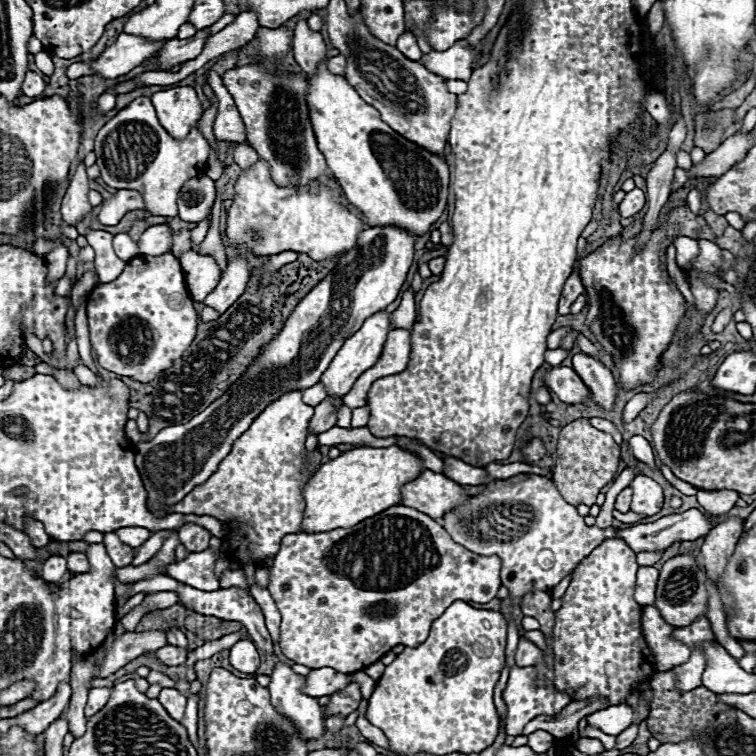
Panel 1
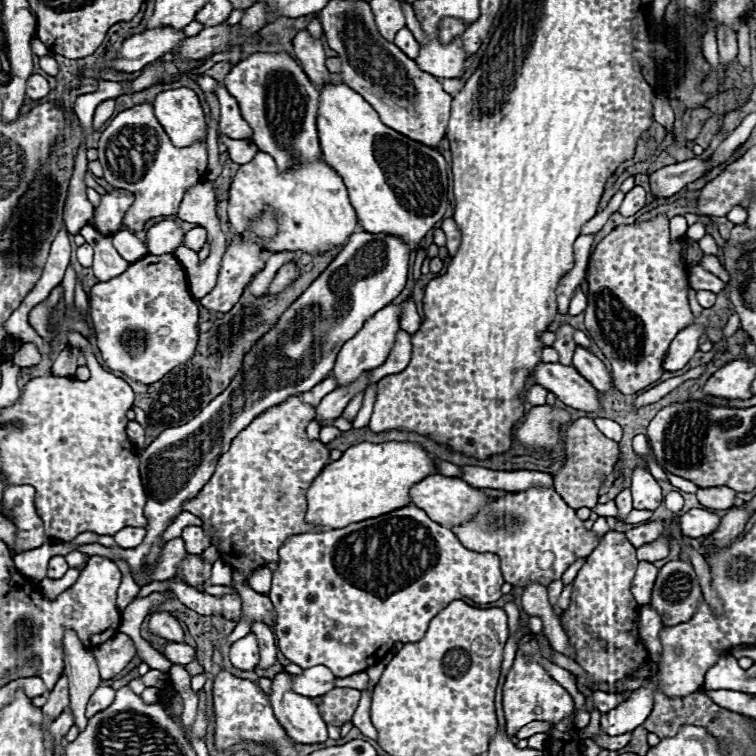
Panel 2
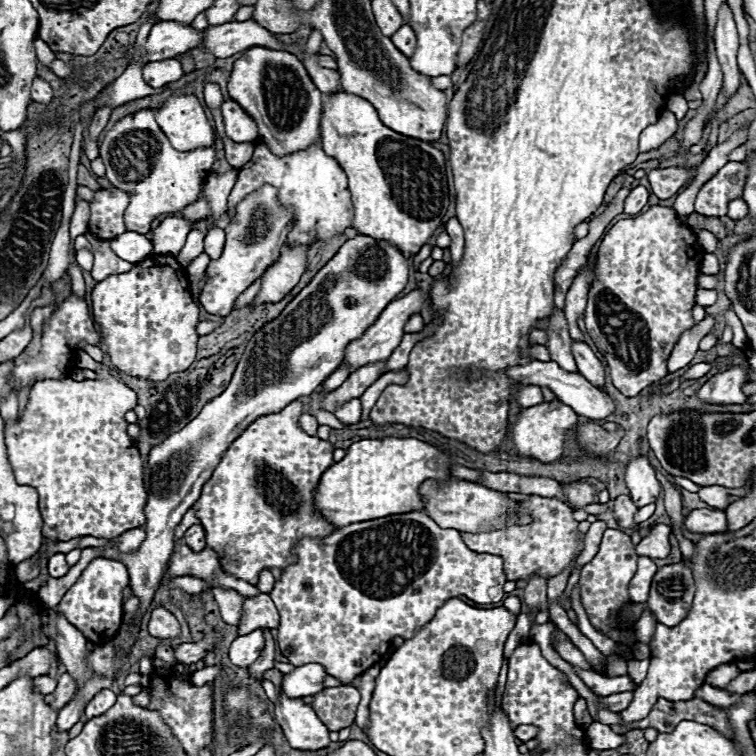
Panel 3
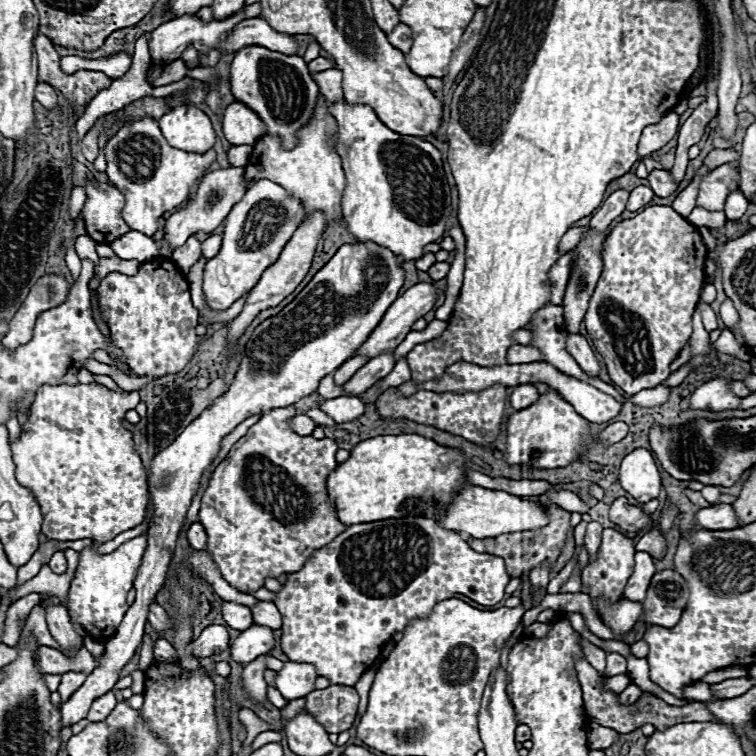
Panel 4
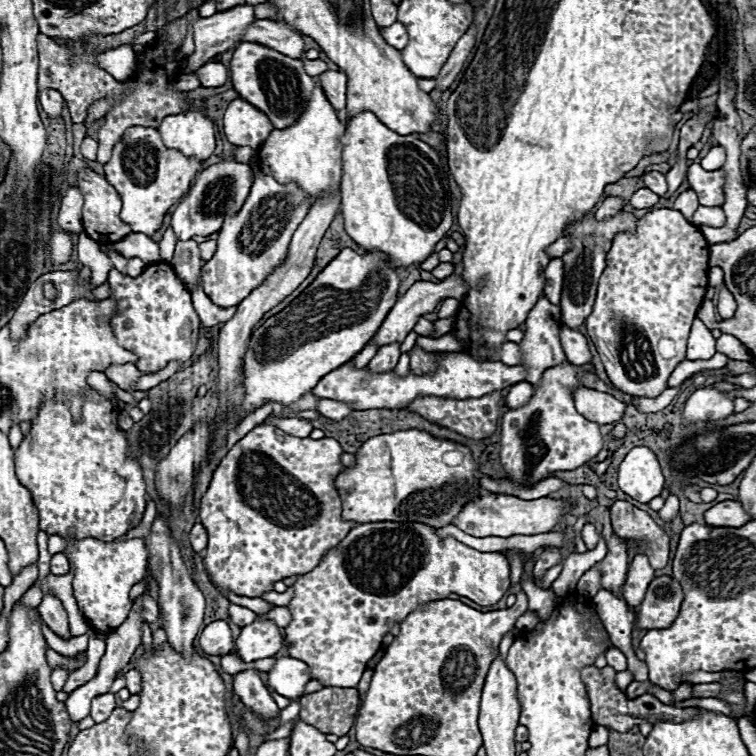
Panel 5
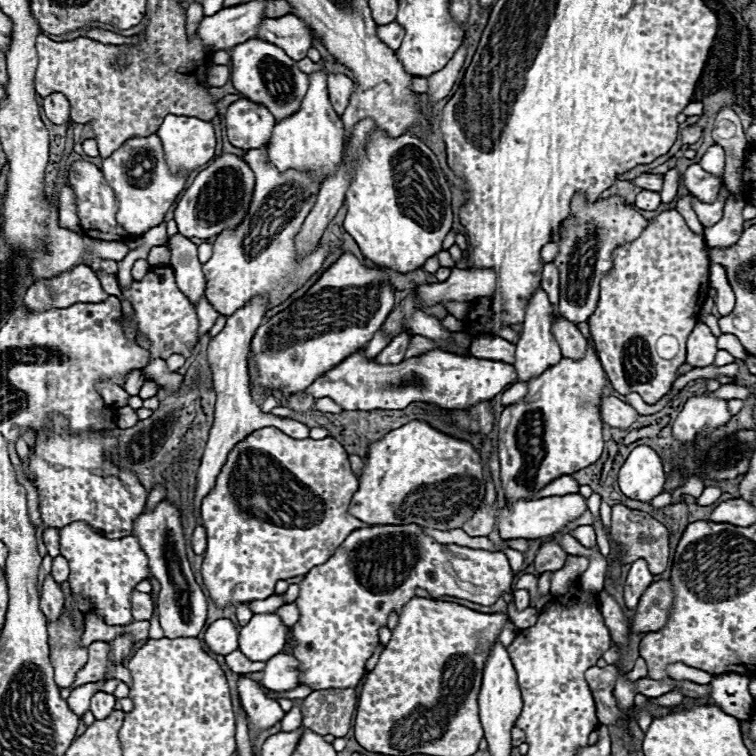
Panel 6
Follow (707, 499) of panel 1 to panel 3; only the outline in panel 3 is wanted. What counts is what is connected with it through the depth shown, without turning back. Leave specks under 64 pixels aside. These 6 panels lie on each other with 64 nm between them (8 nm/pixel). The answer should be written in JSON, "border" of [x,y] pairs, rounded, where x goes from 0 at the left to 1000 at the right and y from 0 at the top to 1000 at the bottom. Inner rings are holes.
{"border":[[[937,643],[937,646],[926,646],[923,656],[929,664],[934,664],[942,672],[952,672],[960,675],[963,672],[963,648],[958,643]]]}

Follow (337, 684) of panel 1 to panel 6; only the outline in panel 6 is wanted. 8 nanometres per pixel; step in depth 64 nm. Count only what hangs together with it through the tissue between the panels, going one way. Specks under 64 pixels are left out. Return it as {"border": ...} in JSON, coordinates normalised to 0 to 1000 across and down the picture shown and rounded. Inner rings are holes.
{"border":[[[365,865],[347,892],[347,907],[360,915],[384,915],[397,907],[397,876],[384,865]]]}

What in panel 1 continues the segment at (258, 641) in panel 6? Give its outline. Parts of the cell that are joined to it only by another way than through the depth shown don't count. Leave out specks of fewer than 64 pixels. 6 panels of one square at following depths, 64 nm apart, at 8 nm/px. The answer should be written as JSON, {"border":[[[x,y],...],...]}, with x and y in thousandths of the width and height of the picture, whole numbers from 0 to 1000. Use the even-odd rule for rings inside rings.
{"border":[[[317,847],[304,857],[304,878],[323,892],[339,892],[344,881],[344,870],[339,854],[328,847]]]}

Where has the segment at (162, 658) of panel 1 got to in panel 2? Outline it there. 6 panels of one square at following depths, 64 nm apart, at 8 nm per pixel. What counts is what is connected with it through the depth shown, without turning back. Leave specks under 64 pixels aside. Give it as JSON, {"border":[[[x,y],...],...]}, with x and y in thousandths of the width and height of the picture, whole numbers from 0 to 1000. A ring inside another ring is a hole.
{"border":[[[220,852],[214,860],[214,868],[220,873],[225,873],[228,878],[249,878],[254,873],[259,873],[259,857],[249,854],[249,852]]]}

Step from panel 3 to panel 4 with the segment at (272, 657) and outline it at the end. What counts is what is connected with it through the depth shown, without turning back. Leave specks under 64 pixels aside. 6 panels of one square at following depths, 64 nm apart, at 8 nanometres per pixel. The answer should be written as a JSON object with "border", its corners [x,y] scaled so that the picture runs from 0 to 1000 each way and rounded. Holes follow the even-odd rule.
{"border":[[[347,865],[341,868],[336,876],[325,878],[323,881],[323,889],[320,889],[320,902],[323,902],[323,910],[325,915],[331,918],[333,926],[354,926],[352,923],[352,902],[349,902],[349,889],[352,889],[352,870],[357,865]]]}

